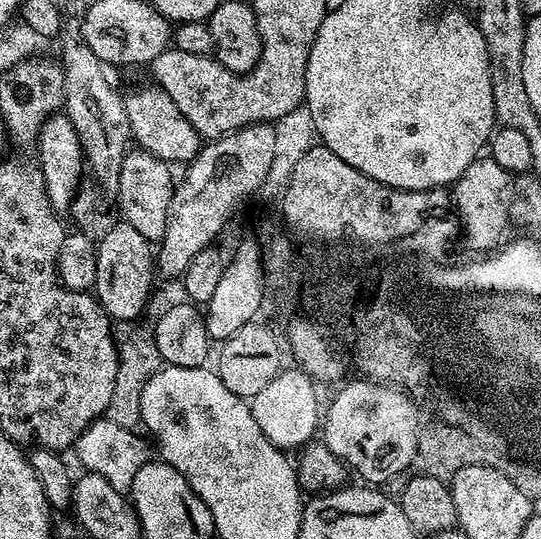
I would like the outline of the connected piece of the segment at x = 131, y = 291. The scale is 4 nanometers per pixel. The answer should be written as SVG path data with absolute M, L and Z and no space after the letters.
M124 220L113 225L98 241L96 264L97 298L114 321L136 321L149 300L156 271L155 252L150 242Z

